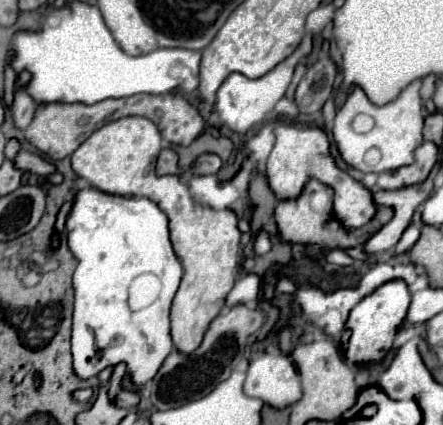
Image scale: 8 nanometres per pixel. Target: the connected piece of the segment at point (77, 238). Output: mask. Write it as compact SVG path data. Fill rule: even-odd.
M85 187L73 197L65 231L67 245L79 261L72 278L71 353L75 373L87 379L99 375L109 365L125 361L135 387L141 389L153 379L157 367L161 367L165 357L173 351L169 311L183 267L169 239L167 215L151 199L119 197ZM141 273L159 275L151 293L151 303L129 307L129 283Z

